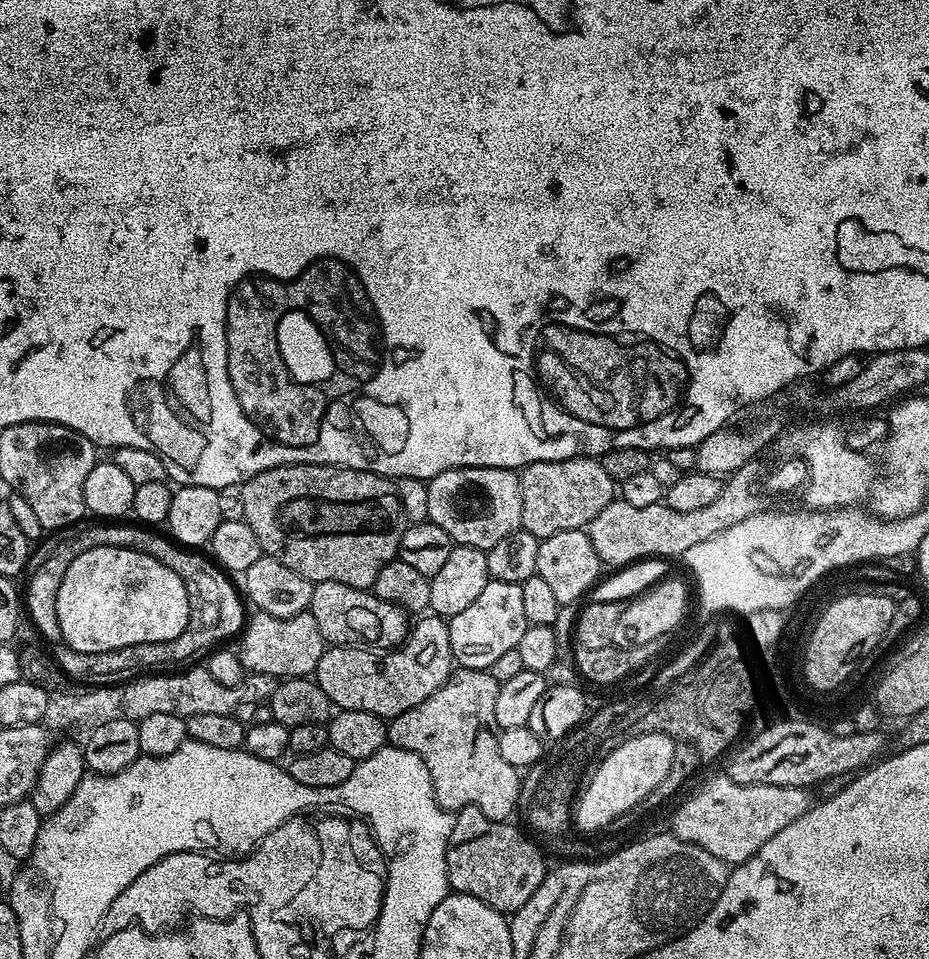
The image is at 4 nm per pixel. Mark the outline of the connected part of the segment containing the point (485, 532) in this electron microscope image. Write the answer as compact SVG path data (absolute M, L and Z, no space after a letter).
M451 468L442 470L442 474L427 481L430 498L428 520L442 526L446 534L450 534L453 545L474 546L475 548L489 549L506 534L517 531L521 527L522 518L522 490L520 489L519 475L511 468Z

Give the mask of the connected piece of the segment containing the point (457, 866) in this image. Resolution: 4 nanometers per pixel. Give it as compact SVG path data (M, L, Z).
M466 806L455 813L450 830L450 842L446 850L446 870L448 871L448 887L452 892L470 894L479 900L485 900L491 908L505 914L514 914L538 890L544 880L544 856L540 848L531 840L531 835L523 836L512 822L488 820L478 806Z

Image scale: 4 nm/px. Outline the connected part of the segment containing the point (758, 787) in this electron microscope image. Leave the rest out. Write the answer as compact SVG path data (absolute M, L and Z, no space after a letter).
M726 774L714 777L694 794L690 795L672 816L671 835L680 841L690 842L729 866L744 864L758 852L779 830L790 826L802 814L809 811L814 798L810 796L808 788L770 786L769 784L735 783Z

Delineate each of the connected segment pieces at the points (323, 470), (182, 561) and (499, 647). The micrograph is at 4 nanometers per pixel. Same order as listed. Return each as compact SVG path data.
M283 464L245 480L239 492L242 519L258 534L261 553L290 566L313 585L333 580L368 590L378 570L397 559L406 521L396 485L387 476L330 464Z
M104 522L101 523L104 524L101 528L88 528L85 532L80 532L77 536L54 545L52 553L36 569L35 567L31 569L32 577L29 578L28 585L23 585L22 588L22 604L26 609L27 619L28 616L32 619L33 626L46 639L54 640L54 642L60 640L58 586L62 586L62 577L70 567L70 562L74 562L78 554L96 548L99 544L141 549L150 558L162 562L162 566L174 570L174 574L178 574L190 590L200 588L200 604L198 600L198 606L193 607L188 616L186 630L182 630L182 634L178 634L178 638L172 640L172 656L180 656L185 662L191 661L192 656L198 655L200 651L203 653L205 650L212 650L223 645L232 635L235 637L243 629L246 623L245 601L237 585L235 588L228 581L231 580L229 573L223 571L219 564L213 562L207 555L199 556L201 554L199 551L177 546L163 531L153 530L148 526L137 526L135 523L132 523L133 525L124 523L128 522Z
M489 579L474 603L448 620L452 659L461 668L491 669L500 655L506 654L506 650L514 650L518 642L522 642L522 634L528 625L522 603L522 584Z

